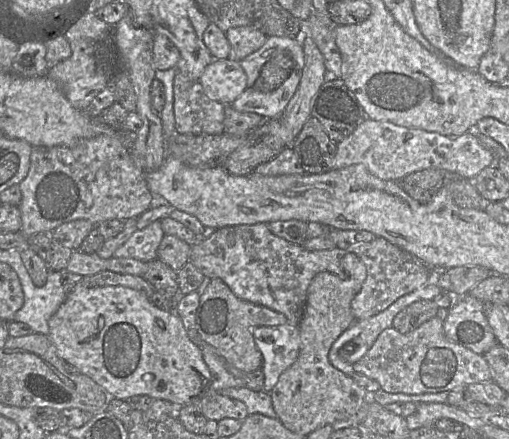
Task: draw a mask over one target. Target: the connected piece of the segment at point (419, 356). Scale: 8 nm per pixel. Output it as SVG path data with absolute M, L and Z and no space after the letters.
M439 316L406 334L393 326L385 329L369 351L354 364L354 371L377 381L381 389L388 393L410 395L450 392L457 387L493 380L484 355L448 339Z

